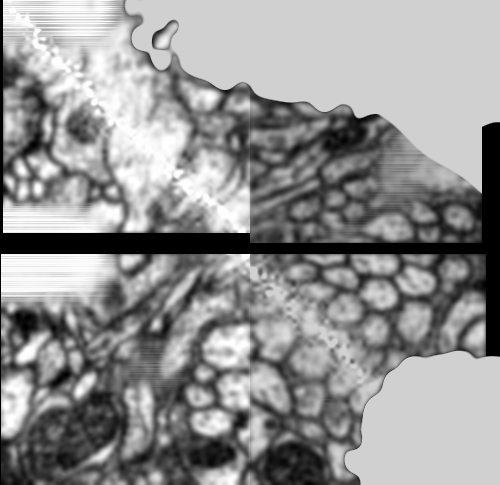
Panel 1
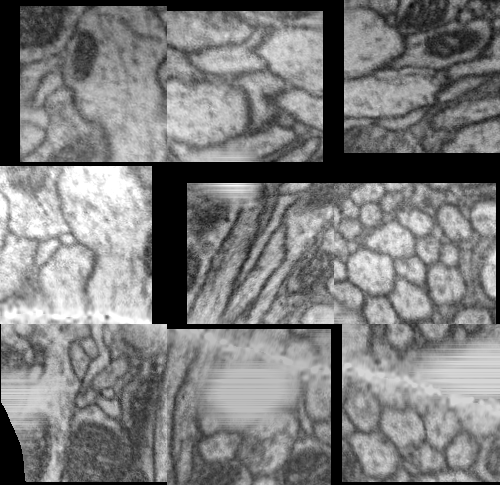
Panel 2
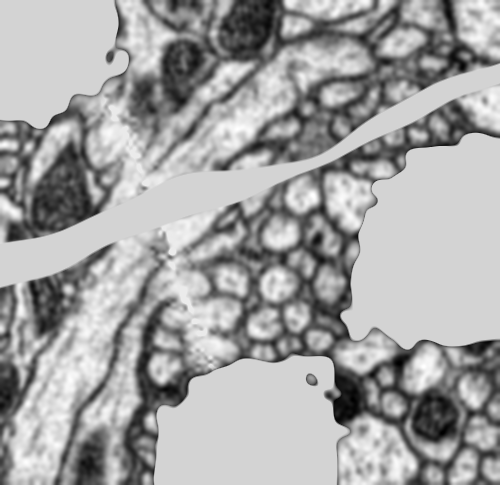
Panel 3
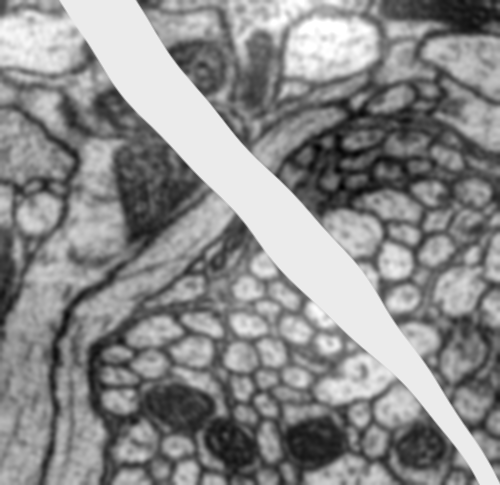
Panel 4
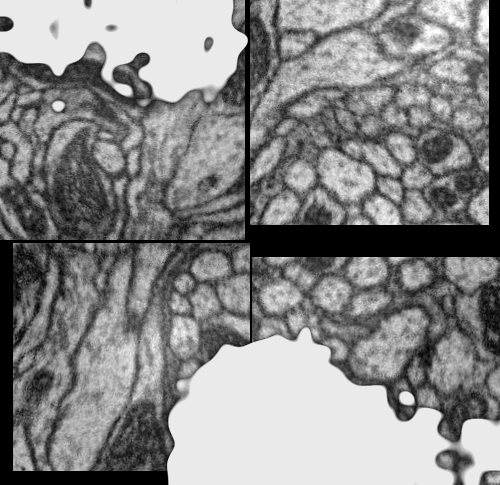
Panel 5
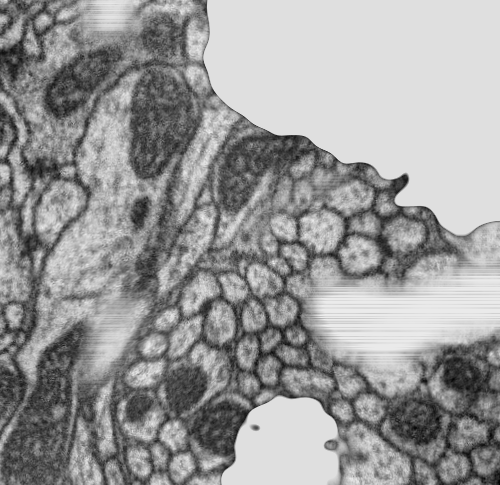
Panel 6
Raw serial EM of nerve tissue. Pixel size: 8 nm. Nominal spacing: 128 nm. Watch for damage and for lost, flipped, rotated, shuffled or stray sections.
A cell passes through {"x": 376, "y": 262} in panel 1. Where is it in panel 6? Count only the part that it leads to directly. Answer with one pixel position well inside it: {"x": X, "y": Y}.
{"x": 323, "y": 233}

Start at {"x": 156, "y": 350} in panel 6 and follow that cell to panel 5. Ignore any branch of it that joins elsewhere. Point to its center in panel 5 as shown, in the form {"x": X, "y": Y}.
{"x": 178, "y": 303}

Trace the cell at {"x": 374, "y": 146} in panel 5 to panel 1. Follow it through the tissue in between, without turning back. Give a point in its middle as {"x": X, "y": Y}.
{"x": 390, "y": 227}

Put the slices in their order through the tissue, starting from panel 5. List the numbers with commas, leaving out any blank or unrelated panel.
5, 3, 4, 6, 2, 1

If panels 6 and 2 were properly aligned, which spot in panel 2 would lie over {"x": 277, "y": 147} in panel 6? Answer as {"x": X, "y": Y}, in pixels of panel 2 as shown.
{"x": 325, "y": 198}

